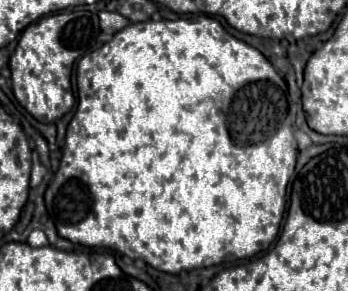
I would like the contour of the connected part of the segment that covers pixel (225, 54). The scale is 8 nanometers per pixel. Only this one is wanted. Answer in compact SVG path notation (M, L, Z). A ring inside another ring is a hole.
M196 16L196 18L178 18L178 20L160 20L160 22L154 22L154 20L146 20L146 22L136 22L136 24L128 24L126 28L122 28L120 32L114 34L114 38L110 42L106 42L102 48L90 52L90 54L84 54L78 62L78 68L76 68L76 78L78 78L78 106L76 106L76 114L72 118L72 122L68 124L68 132L65 136L65 146L63 149L62 160L60 160L60 168L58 172L54 174L52 182L48 184L46 188L46 208L48 208L48 214L50 218L54 220L56 224L56 230L62 238L68 238L70 242L74 244L82 244L82 246L90 246L90 248L112 248L116 252L122 252L126 256L130 256L132 260L144 260L146 264L154 266L156 270L162 270L162 272L170 272L170 274L178 274L180 270L194 270L194 268L206 268L206 266L214 266L214 264L220 264L226 256L236 256L236 258L248 258L248 256L254 256L254 254L260 254L264 250L268 250L268 246L274 242L274 238L278 236L278 230L280 230L280 222L284 218L287 206L286 189L289 182L292 179L296 166L296 156L298 156L298 146L296 146L296 138L294 138L294 130L292 126L286 124L286 118L288 118L288 100L286 100L286 92L288 92L288 86L284 82L284 78L274 70L274 66L256 50L252 48L250 44L230 36L222 24L216 20L216 18L210 18L210 16Z

